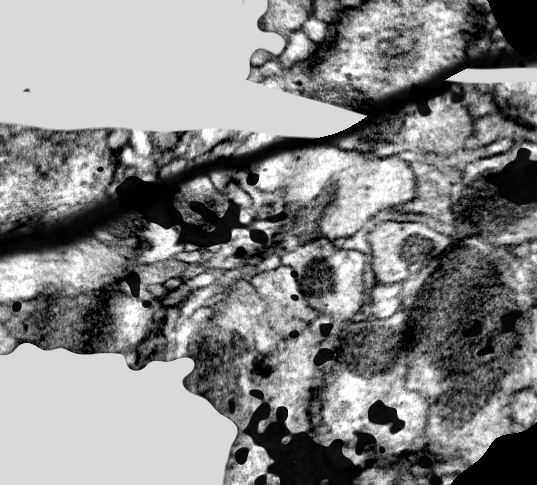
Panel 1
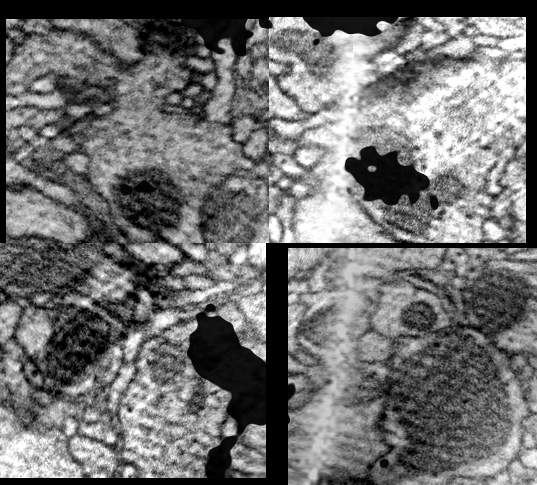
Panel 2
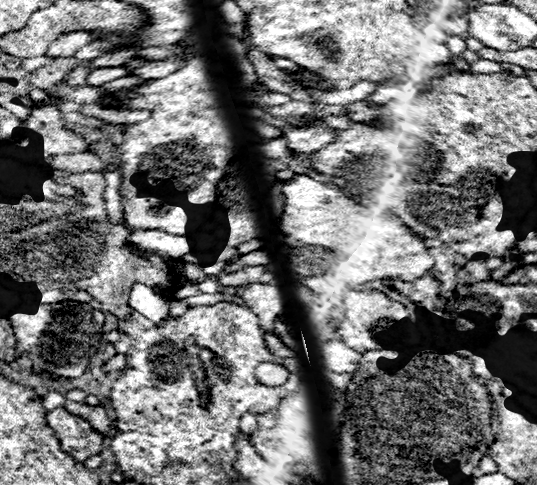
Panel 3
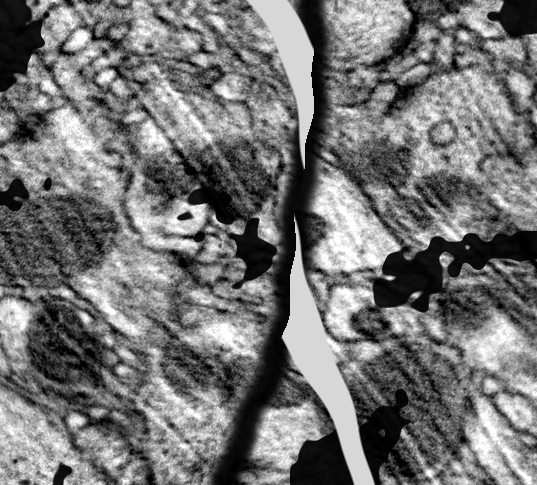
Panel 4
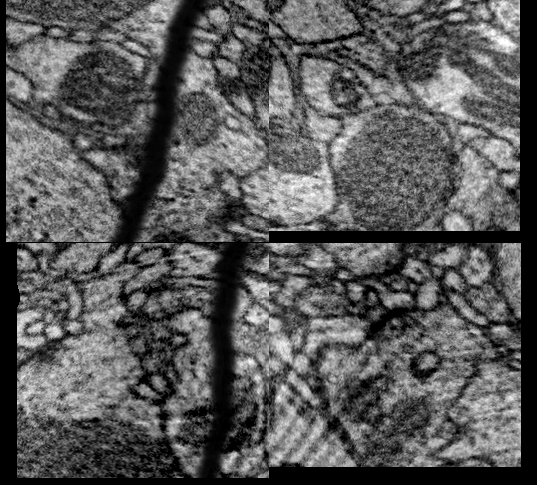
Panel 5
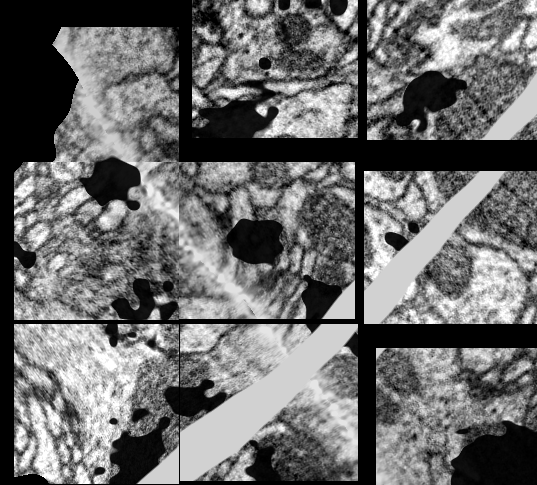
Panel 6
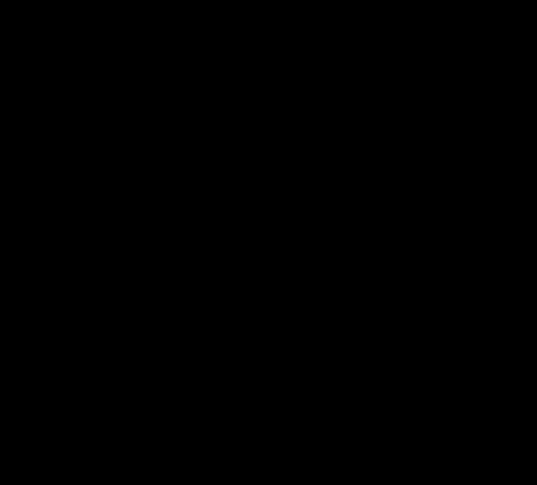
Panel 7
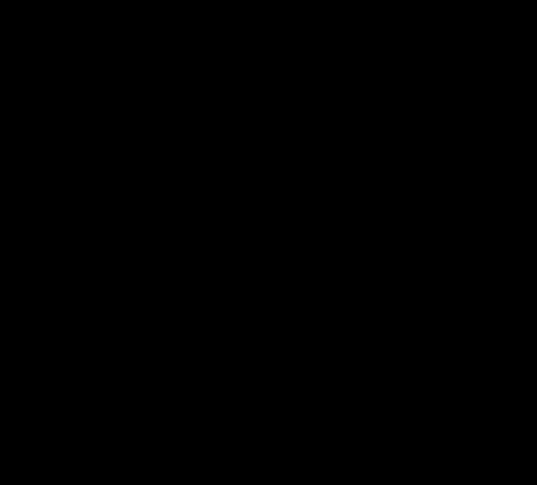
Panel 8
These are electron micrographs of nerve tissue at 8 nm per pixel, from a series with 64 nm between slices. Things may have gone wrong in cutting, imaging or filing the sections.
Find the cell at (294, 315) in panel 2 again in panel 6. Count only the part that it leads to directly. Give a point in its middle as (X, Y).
(290, 209)

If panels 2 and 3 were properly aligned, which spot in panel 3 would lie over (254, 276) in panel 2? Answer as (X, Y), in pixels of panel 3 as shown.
(257, 266)

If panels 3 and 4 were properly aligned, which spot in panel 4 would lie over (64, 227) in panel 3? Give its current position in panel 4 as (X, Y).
(66, 224)

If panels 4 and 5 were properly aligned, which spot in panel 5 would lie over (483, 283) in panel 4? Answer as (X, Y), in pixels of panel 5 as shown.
(435, 41)

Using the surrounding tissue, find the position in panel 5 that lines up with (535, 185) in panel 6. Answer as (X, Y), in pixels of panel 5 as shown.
(419, 198)

